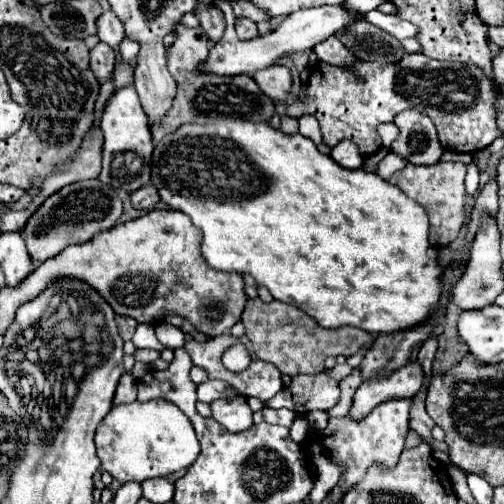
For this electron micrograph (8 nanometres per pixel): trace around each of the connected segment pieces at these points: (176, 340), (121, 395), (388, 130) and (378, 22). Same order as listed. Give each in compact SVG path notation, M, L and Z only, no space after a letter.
M162 321L162 323L156 325L156 337L158 337L158 341L160 341L166 349L172 349L172 351L174 351L174 349L182 349L184 343L186 343L184 333L182 333L178 327L174 327L174 325L166 323L166 321Z
M124 373L118 381L118 387L116 387L114 405L132 403L132 401L136 401L136 379L130 373Z
M386 123L386 125L380 125L378 133L380 133L380 137L382 137L382 143L384 143L386 147L390 147L392 141L396 141L396 137L400 135L400 129L398 129L394 123Z
M374 9L374 11L368 11L364 15L364 19L368 23L384 29L386 33L390 33L392 37L396 37L400 41L406 39L406 37L414 37L416 35L416 27L410 21L404 21L404 19L396 17L396 15L384 15L384 13L380 13L380 11Z

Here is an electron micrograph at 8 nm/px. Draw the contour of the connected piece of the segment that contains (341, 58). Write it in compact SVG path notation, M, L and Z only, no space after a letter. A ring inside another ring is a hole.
M334 35L314 45L312 51L318 55L320 61L326 61L330 65L352 65L352 61L356 59L352 53L348 53L348 49L344 49L344 45Z

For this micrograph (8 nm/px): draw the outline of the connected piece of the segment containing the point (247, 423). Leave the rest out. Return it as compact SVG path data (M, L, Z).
M222 397L212 401L210 407L212 417L232 433L252 427L252 409L244 397Z

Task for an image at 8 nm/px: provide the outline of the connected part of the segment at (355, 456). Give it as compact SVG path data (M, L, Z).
M414 397L408 399L390 399L384 403L378 403L366 417L360 421L352 419L350 415L340 419L330 419L324 429L318 429L310 443L320 443L324 449L328 449L332 461L344 469L338 485L328 493L332 501L340 501L350 487L354 487L358 481L366 477L366 471L370 465L378 465L382 469L394 469L400 461L400 455L404 451L406 437L410 433L410 409L414 405Z

